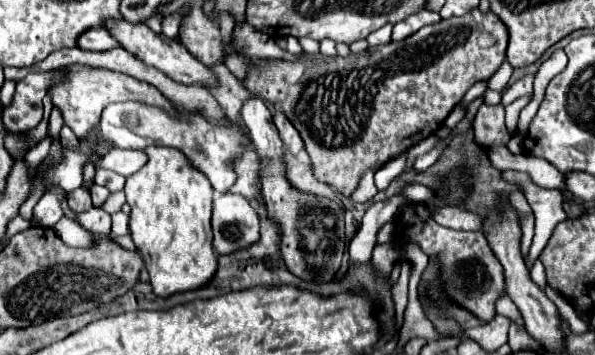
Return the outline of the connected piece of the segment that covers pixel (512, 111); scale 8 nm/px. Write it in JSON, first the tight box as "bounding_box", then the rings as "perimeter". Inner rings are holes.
{"bounding_box":[505,97,531,133],"perimeter":[[[521,97],[505,107],[505,125],[509,133],[516,129],[521,110],[530,102],[531,97]]]}

